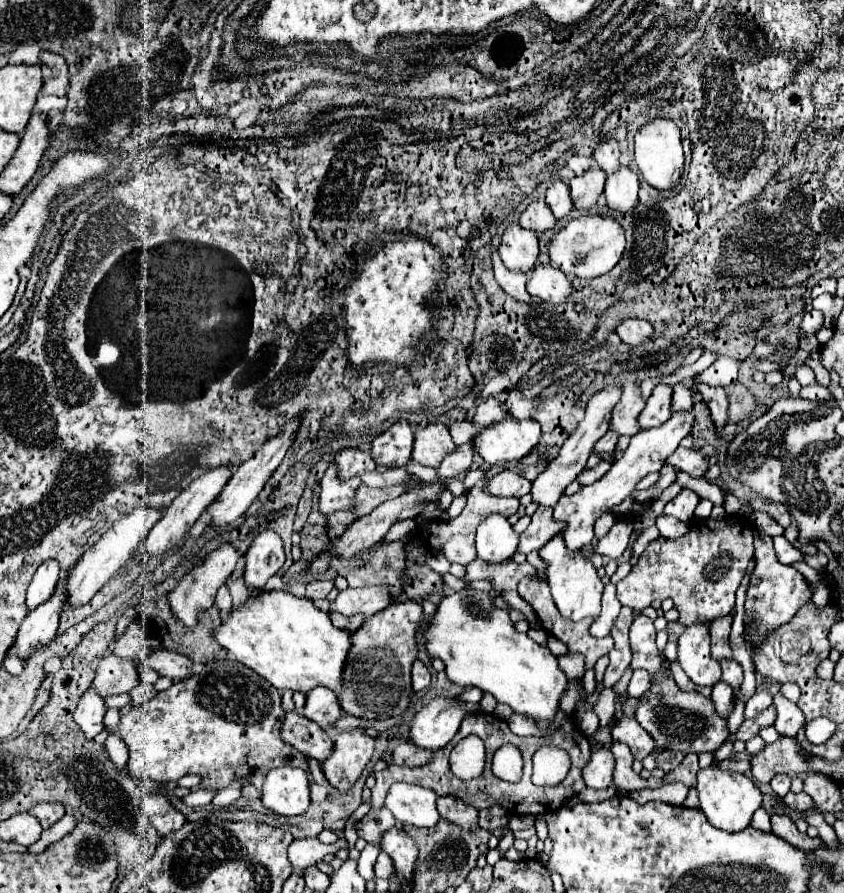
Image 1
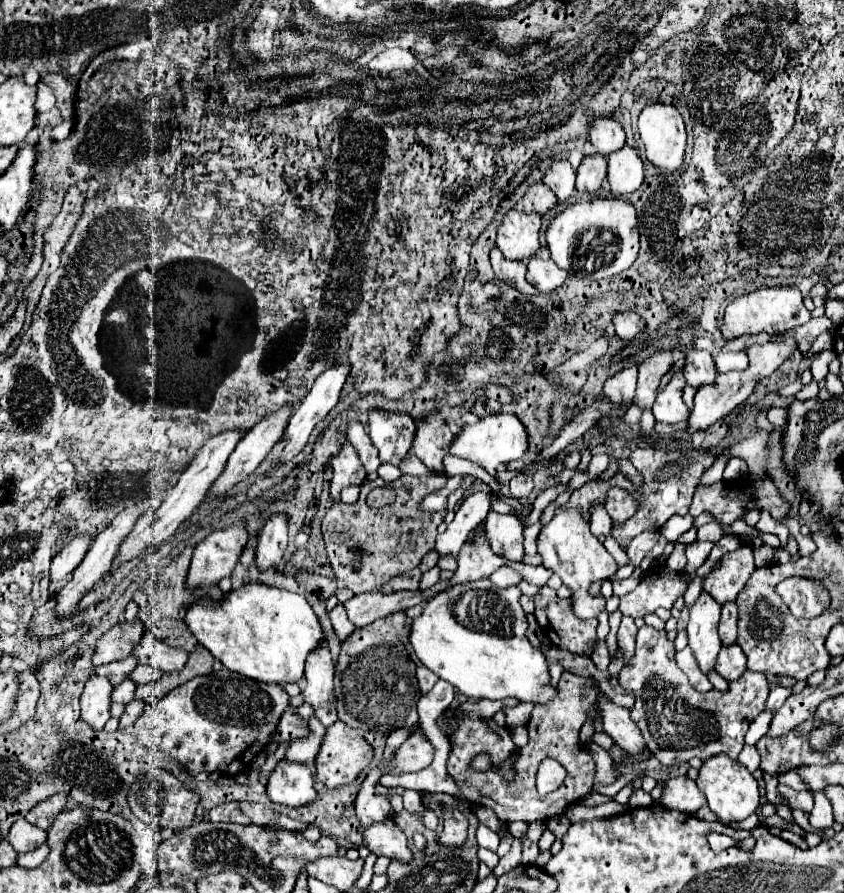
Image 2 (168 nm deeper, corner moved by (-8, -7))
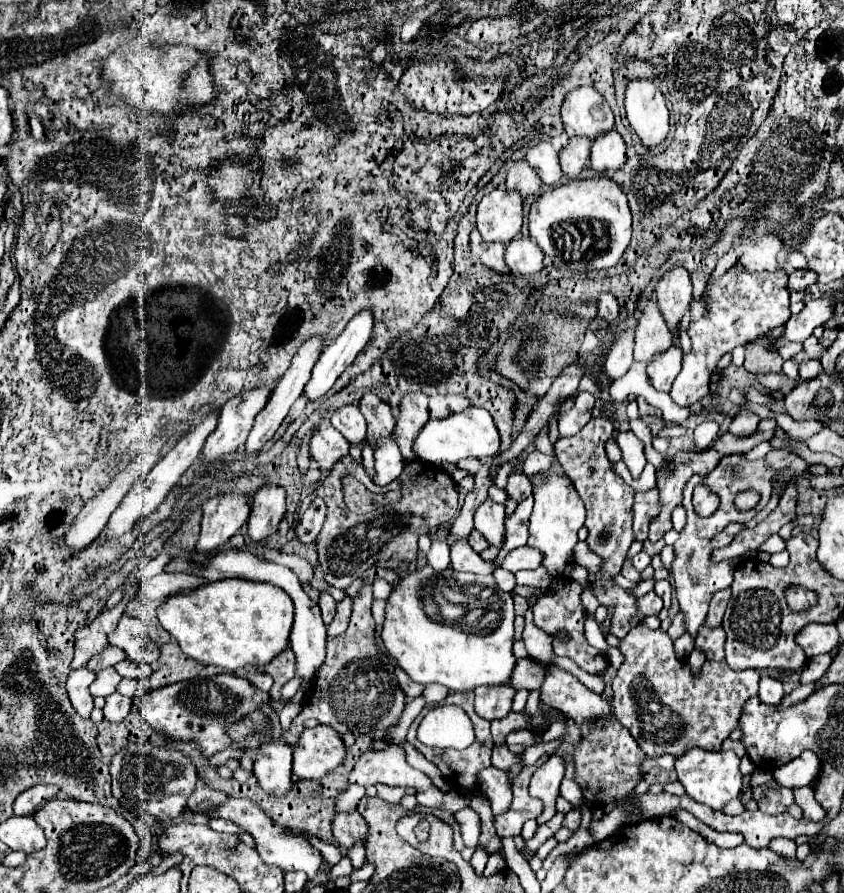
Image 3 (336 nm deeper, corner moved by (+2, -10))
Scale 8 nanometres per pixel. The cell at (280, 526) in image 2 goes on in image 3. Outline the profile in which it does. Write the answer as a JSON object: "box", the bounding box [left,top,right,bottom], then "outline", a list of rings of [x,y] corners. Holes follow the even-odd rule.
{"box":[248,485,284,543],"outline":[[[264,485],[252,499],[252,513],[248,517],[248,535],[252,541],[260,543],[278,531],[284,507],[284,489],[280,485]]]}

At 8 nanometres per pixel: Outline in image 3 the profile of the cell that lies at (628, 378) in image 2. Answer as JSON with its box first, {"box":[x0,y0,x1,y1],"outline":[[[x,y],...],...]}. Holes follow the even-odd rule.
{"box":[604,331,634,381],"outline":[[[624,331],[614,345],[608,351],[606,363],[604,363],[604,373],[608,375],[608,381],[616,381],[618,377],[626,375],[630,365],[632,365],[632,347],[634,347],[634,333]]]}

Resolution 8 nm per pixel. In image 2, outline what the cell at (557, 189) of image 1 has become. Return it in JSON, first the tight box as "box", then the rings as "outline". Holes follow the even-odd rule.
{"box":[542,160,576,202],"outline":[[[554,160],[542,178],[542,182],[562,202],[566,202],[570,196],[574,196],[574,192],[576,192],[574,180],[576,180],[576,172],[568,160]]]}

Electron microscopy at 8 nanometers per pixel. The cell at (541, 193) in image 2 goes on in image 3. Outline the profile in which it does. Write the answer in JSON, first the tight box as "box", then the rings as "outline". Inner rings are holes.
{"box":[506,159,542,197],"outline":[[[522,159],[518,161],[508,177],[506,177],[506,189],[508,191],[516,191],[520,193],[522,197],[530,197],[530,195],[538,195],[540,193],[540,187],[542,187],[542,181],[540,177],[536,175],[534,169],[528,167],[528,163]]]}

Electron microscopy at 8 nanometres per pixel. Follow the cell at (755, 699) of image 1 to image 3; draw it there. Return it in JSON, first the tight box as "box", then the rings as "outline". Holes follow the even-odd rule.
{"box":[758,677,784,705],"outline":[[[764,677],[760,681],[760,693],[758,693],[760,701],[764,701],[766,705],[778,705],[780,699],[784,697],[784,689],[782,689],[782,683],[776,681],[776,679],[770,679],[770,677]]]}

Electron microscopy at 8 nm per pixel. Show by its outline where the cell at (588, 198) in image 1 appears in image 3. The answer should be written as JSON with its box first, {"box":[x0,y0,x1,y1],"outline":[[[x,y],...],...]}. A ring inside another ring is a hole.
{"box":[560,137,592,179],"outline":[[[572,137],[570,145],[560,151],[560,165],[568,179],[578,179],[580,173],[588,167],[588,153],[592,141],[586,137]]]}

